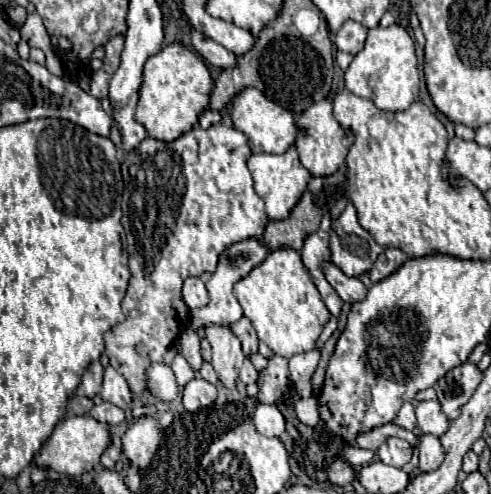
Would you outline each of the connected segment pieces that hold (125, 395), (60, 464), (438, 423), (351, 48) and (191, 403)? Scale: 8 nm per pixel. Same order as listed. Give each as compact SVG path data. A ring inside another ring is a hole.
M108 366L104 372L100 396L104 402L112 402L114 406L120 406L120 408L128 408L132 404L132 396L126 380L112 366Z
M70 416L56 424L52 436L46 440L46 444L42 446L40 454L34 458L32 464L60 474L80 476L84 472L94 470L100 464L100 454L106 450L108 444L110 444L110 434L106 424L100 424L88 416Z
M438 400L418 402L416 418L418 418L418 428L426 434L442 436L448 430L448 416L444 414Z
M348 20L336 34L334 38L334 44L338 50L342 52L348 52L348 54L358 54L362 48L364 48L364 40L366 40L366 34L368 30L364 26L360 26L358 22L352 22Z
M194 378L184 386L182 402L188 412L196 412L200 408L206 408L214 400L216 400L216 386L212 386L204 378Z

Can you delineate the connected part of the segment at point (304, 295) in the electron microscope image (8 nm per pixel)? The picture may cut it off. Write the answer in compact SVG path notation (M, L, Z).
M280 248L270 252L268 258L256 266L256 270L236 282L234 294L244 310L244 316L256 328L258 338L266 342L274 354L286 358L314 348L324 324L330 318L330 312L324 306L312 276L304 270L302 258L296 250Z

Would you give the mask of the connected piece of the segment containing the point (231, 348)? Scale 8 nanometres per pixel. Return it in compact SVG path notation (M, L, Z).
M208 326L206 340L212 346L212 366L226 388L236 386L238 370L244 362L244 352L230 326Z

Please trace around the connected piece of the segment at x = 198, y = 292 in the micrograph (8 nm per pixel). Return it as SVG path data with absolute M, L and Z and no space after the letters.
M186 278L184 288L182 288L184 304L192 308L202 308L208 304L208 290L200 278Z

